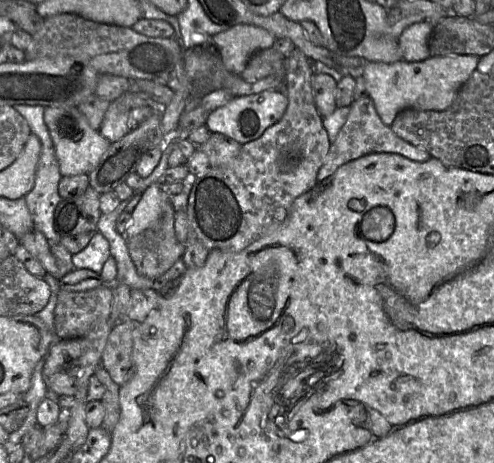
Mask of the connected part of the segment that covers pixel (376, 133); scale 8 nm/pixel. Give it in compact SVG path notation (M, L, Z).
M366 96L354 100L350 106L349 114L336 139L330 144L325 160L317 173L317 181L320 182L329 177L341 165L371 153L396 153L418 162L425 162L431 157L427 151L401 139L388 125L385 125L375 109L372 99Z

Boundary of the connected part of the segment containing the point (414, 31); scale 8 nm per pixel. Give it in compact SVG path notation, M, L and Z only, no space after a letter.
M423 20L407 27L397 42L401 49L403 59L406 61L422 61L429 58L429 39L433 23Z

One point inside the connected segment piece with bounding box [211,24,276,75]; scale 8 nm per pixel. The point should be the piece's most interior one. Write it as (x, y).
(236, 45)

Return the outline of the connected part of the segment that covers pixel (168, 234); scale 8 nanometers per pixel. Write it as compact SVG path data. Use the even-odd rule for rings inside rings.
M169 203L156 225L126 240L139 275L157 278L182 258L186 247L177 240L174 223L175 210Z

